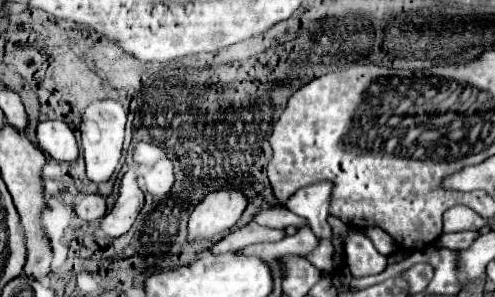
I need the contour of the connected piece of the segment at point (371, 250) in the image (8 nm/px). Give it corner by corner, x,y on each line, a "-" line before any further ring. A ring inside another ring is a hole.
347,229
343,235
343,247
347,257
347,267
353,277
365,277
365,275
377,275
385,269
387,257
383,257
373,241
359,229

